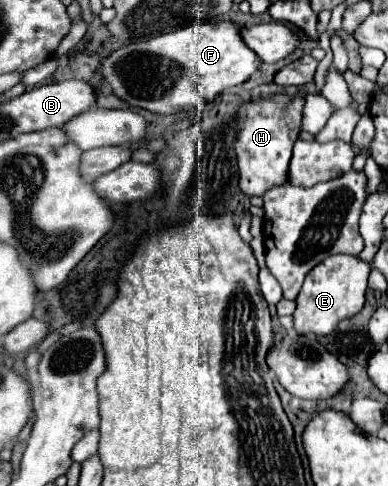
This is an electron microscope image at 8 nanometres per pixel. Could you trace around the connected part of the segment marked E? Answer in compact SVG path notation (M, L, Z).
M334 255L316 265L304 279L304 285L296 297L296 311L292 315L298 335L328 337L336 331L338 323L354 317L364 307L364 293L368 287L370 265L354 255Z

